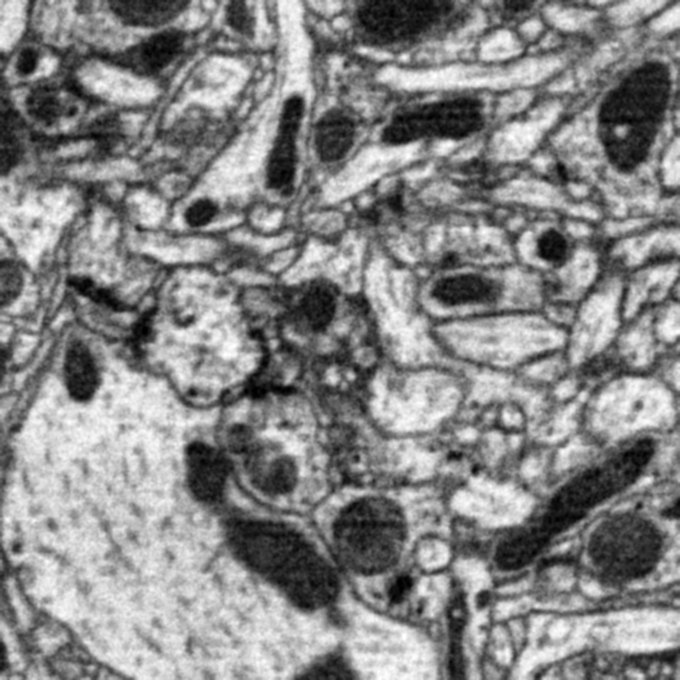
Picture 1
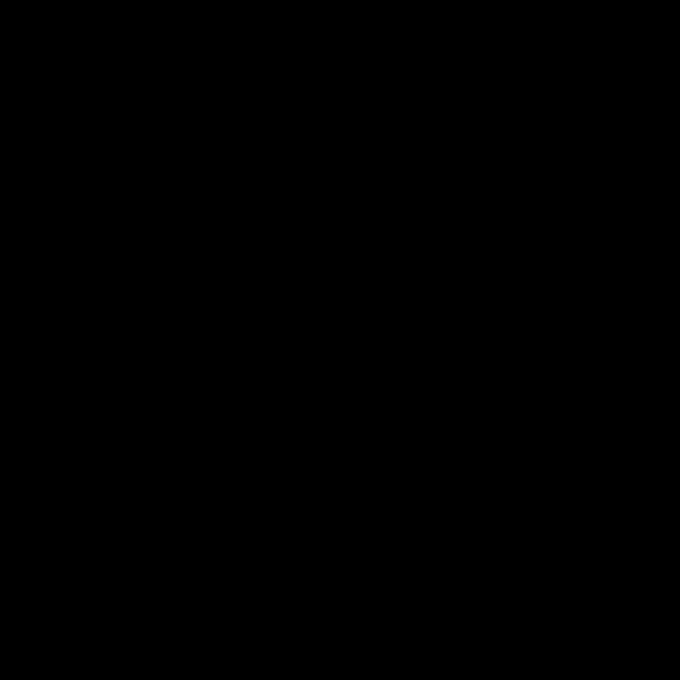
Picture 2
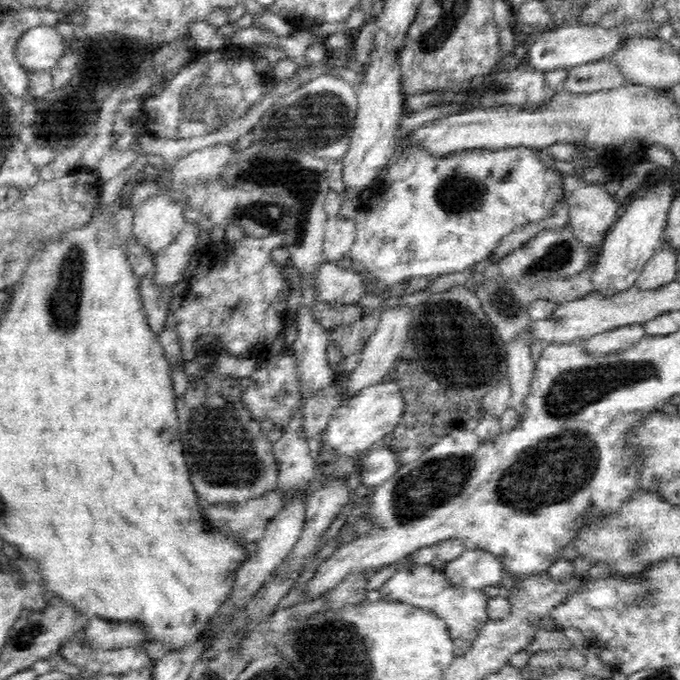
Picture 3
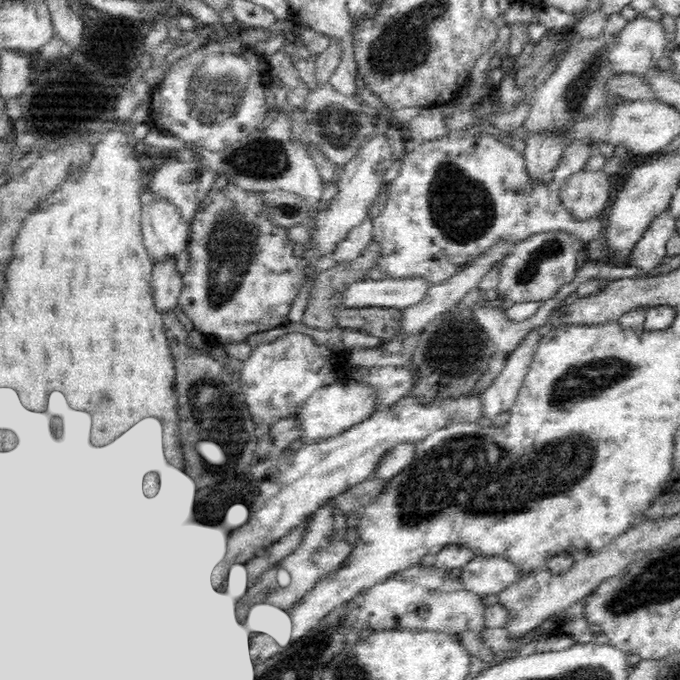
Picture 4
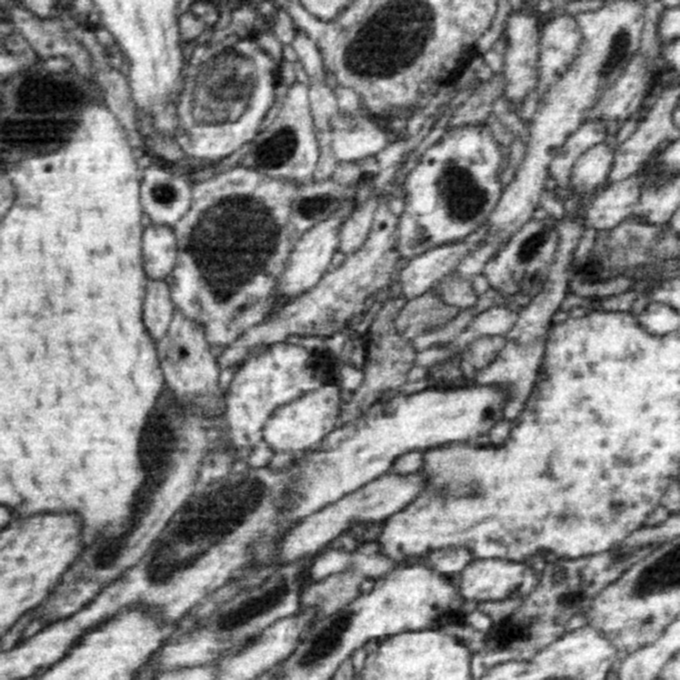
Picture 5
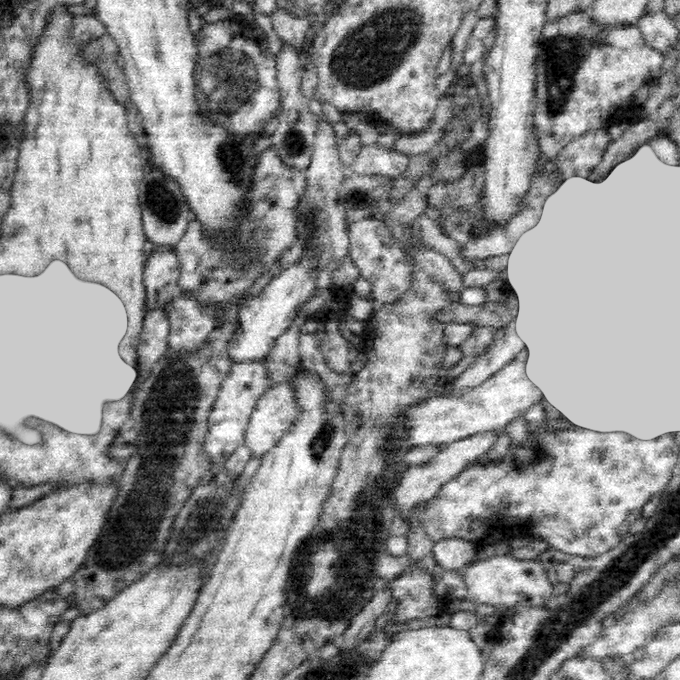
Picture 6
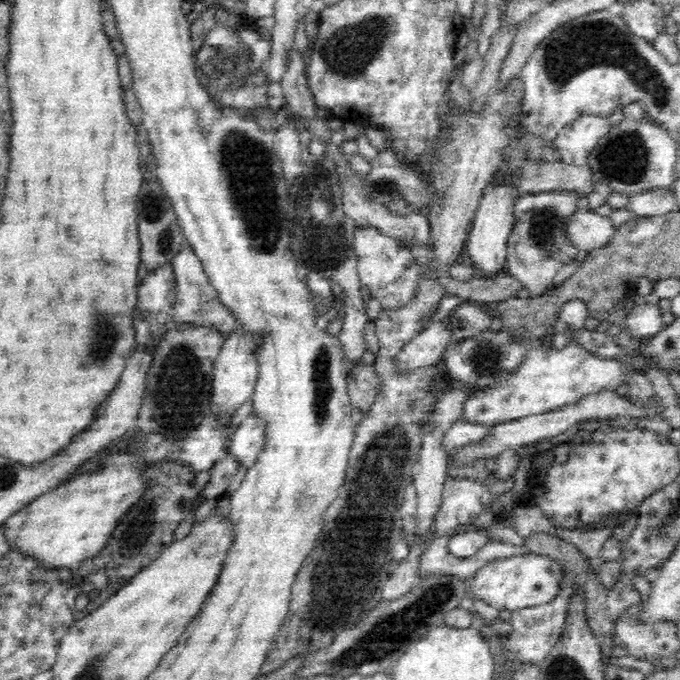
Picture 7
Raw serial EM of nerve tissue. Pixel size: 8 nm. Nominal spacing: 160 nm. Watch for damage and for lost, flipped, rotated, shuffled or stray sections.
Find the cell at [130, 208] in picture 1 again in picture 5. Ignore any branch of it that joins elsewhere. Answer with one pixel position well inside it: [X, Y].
[159, 244]

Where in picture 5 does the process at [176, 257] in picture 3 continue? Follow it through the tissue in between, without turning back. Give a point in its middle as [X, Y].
[157, 312]

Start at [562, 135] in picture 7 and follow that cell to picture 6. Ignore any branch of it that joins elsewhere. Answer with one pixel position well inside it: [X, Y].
[581, 155]

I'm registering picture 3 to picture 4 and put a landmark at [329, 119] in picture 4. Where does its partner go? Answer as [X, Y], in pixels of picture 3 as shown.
[333, 112]

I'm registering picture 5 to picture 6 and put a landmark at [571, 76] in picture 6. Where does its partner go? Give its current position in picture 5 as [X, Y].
[578, 76]

